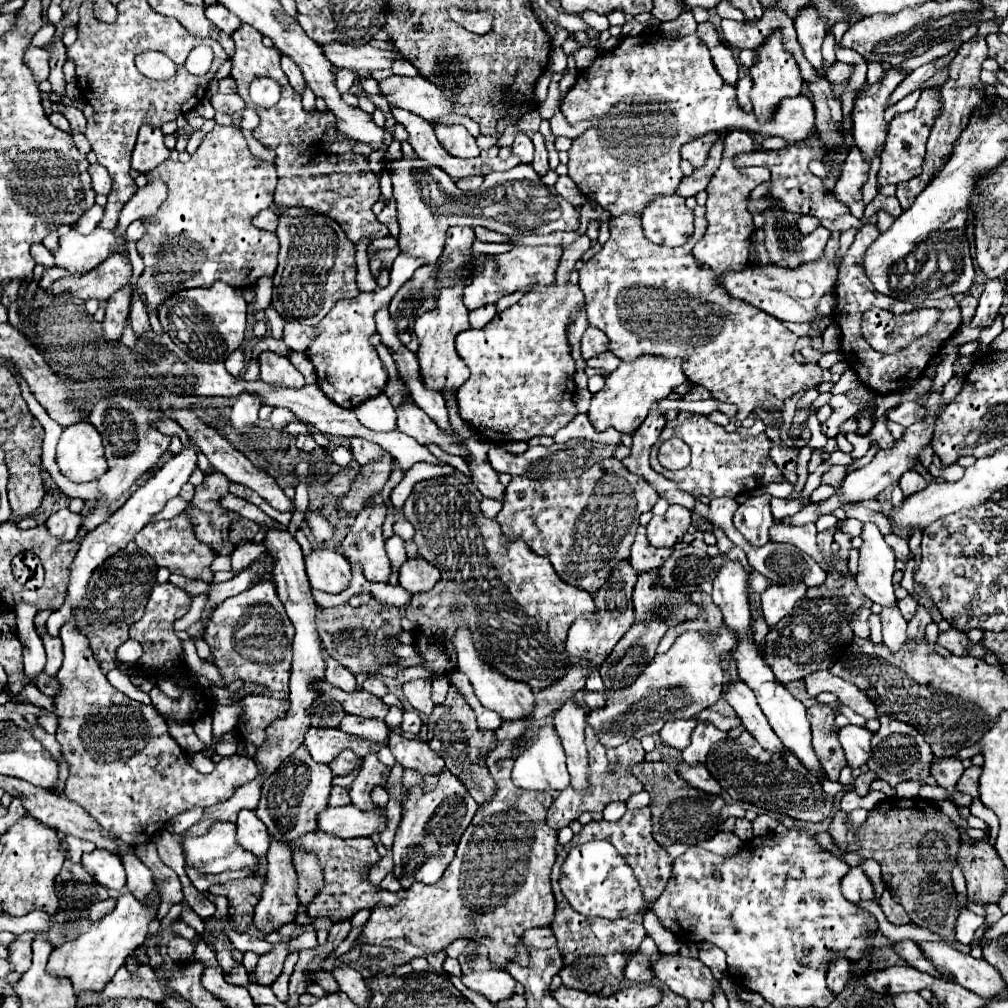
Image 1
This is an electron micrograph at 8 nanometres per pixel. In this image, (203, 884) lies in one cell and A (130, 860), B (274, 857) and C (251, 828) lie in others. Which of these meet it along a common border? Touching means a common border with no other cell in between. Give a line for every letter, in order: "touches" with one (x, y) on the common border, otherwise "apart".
A: apart
B: apart
C: apart

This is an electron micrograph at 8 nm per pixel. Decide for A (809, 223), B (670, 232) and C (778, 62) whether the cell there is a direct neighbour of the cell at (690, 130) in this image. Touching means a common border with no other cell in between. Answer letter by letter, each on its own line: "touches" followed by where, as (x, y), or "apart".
A: apart
B: touches (654, 199)
C: touches (775, 110)

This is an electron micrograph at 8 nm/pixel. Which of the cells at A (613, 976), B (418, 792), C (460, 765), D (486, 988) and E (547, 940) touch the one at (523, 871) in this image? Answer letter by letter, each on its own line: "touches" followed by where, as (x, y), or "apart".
A: touches (552, 890)
B: touches (451, 860)
C: touches (496, 788)
D: touches (488, 955)
E: touches (528, 929)

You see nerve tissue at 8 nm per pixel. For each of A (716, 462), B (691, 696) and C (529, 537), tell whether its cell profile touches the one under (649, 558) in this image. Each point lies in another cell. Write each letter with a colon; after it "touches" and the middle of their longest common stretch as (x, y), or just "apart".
A: apart
B: apart
C: touches (632, 543)

